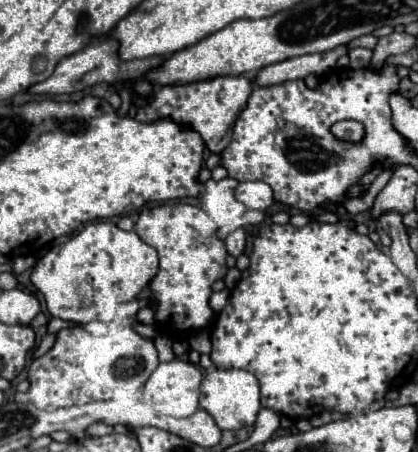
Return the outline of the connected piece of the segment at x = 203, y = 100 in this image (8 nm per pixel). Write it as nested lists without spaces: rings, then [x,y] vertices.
[[[217,76],[211,80],[191,82],[191,84],[175,84],[175,86],[161,86],[153,100],[141,106],[135,114],[139,122],[155,122],[159,118],[171,118],[179,124],[191,124],[197,130],[211,152],[219,154],[231,142],[233,126],[237,114],[247,106],[247,98],[253,90],[253,78],[249,76]]]

